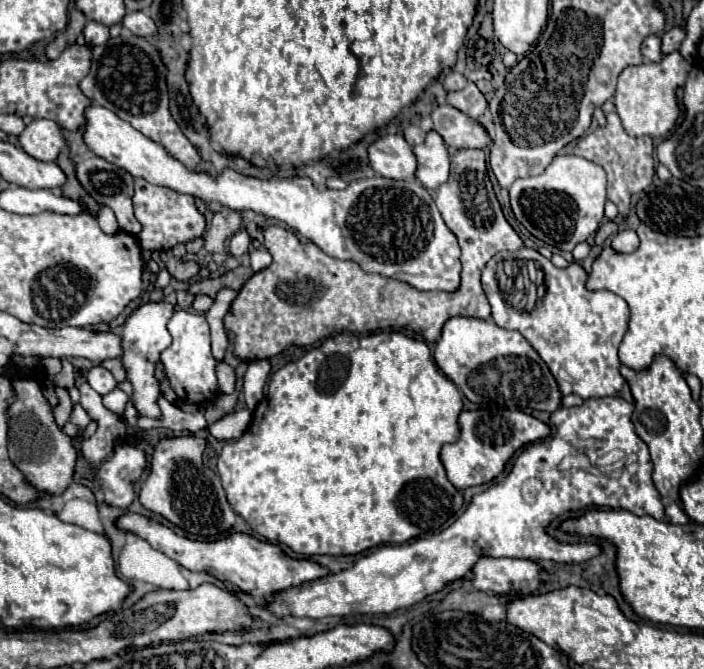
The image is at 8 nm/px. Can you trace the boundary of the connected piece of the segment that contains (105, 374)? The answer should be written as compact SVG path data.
M94 365L94 367L88 371L86 381L88 381L90 387L92 387L96 393L100 393L100 395L110 393L110 391L116 389L116 385L118 385L118 381L114 379L114 375L112 375L108 369L100 367L100 365Z

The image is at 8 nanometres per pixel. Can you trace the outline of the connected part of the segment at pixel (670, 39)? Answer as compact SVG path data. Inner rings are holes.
M678 27L678 29L670 29L664 37L662 37L662 55L668 55L672 51L676 51L682 43L682 39L686 37L686 31L684 27Z

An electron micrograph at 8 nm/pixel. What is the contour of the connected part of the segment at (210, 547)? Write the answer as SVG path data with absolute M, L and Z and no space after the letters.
M126 513L124 517L120 517L118 527L124 529L124 531L132 531L132 533L140 535L154 549L168 555L170 559L174 559L182 567L186 567L190 571L206 571L206 573L214 575L232 593L238 593L238 591L250 593L250 591L258 589L258 595L270 599L274 593L286 591L290 587L298 587L306 581L314 581L314 579L320 579L320 577L330 573L328 567L318 565L316 561L292 559L278 545L268 543L268 541L258 541L258 539L254 539L250 535L244 535L244 533L234 533L232 537L226 537L226 539L220 539L220 541L214 541L214 543L190 541L186 537L176 535L170 527L160 525L156 521L150 521L142 515L136 515L136 513Z

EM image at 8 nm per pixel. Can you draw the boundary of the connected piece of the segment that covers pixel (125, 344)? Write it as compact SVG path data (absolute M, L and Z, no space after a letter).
M146 303L142 307L138 307L128 321L124 323L122 329L122 351L124 355L120 357L122 367L126 369L126 377L132 383L132 403L138 411L140 417L152 417L152 419L160 419L160 407L158 407L158 399L160 399L160 381L156 379L156 363L160 361L160 353L164 349L170 347L172 343L172 335L166 329L168 319L174 313L174 305L170 303Z

